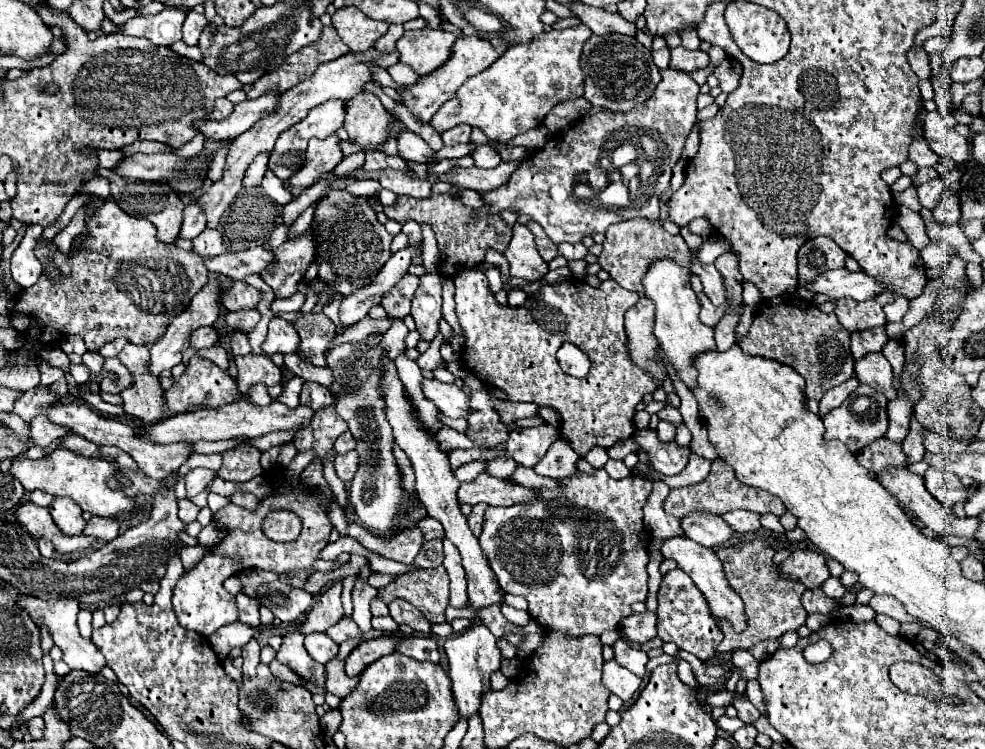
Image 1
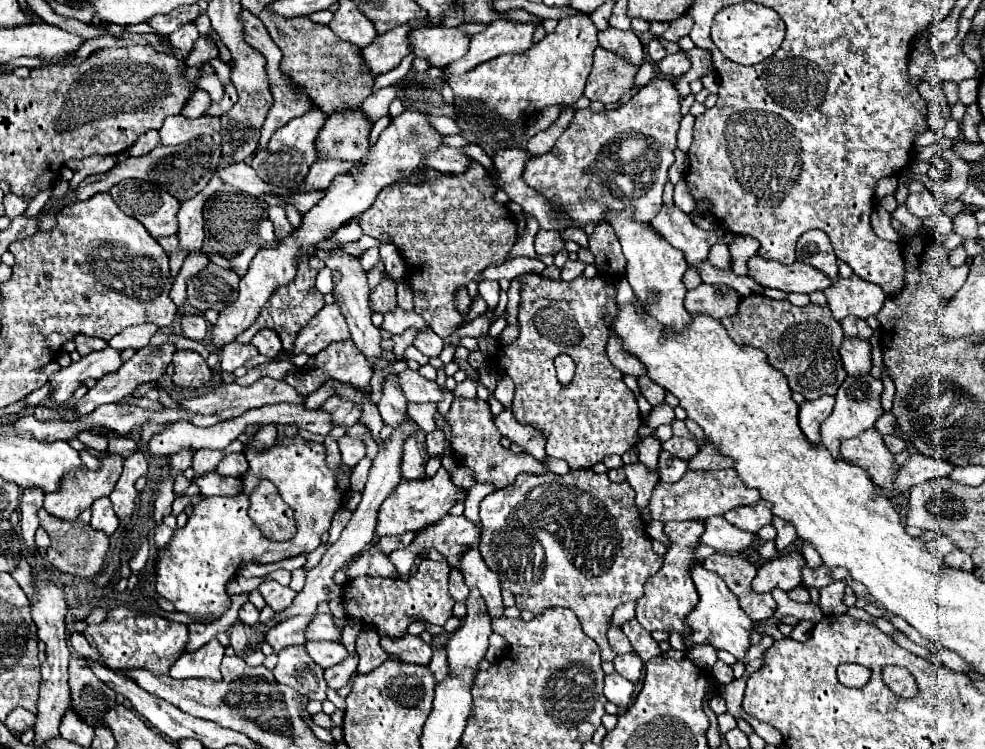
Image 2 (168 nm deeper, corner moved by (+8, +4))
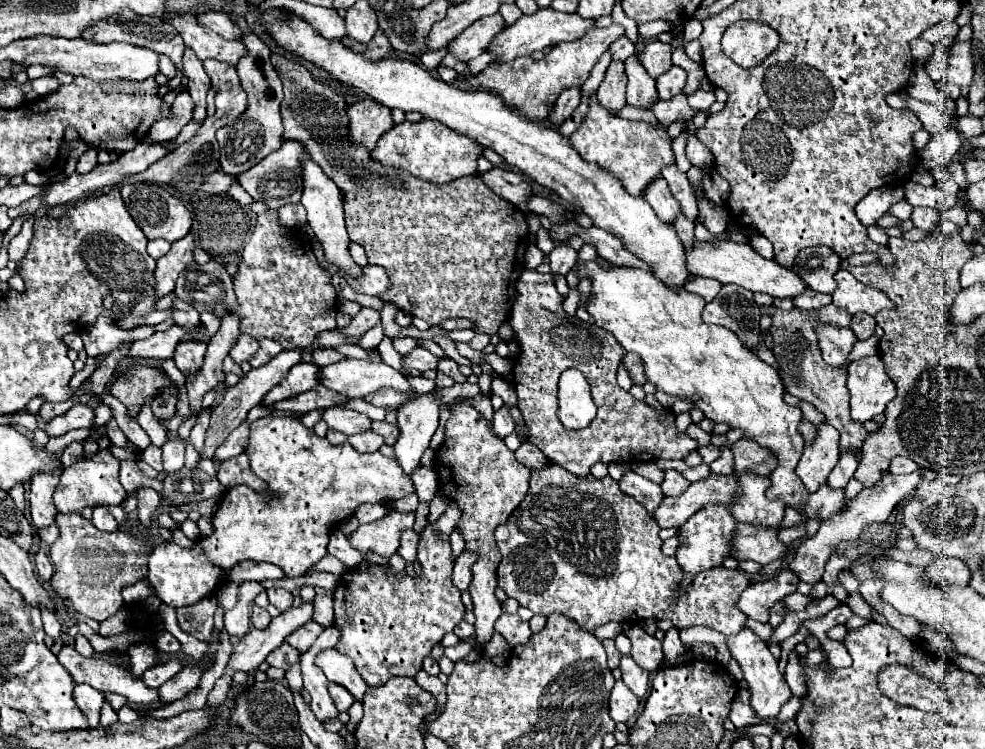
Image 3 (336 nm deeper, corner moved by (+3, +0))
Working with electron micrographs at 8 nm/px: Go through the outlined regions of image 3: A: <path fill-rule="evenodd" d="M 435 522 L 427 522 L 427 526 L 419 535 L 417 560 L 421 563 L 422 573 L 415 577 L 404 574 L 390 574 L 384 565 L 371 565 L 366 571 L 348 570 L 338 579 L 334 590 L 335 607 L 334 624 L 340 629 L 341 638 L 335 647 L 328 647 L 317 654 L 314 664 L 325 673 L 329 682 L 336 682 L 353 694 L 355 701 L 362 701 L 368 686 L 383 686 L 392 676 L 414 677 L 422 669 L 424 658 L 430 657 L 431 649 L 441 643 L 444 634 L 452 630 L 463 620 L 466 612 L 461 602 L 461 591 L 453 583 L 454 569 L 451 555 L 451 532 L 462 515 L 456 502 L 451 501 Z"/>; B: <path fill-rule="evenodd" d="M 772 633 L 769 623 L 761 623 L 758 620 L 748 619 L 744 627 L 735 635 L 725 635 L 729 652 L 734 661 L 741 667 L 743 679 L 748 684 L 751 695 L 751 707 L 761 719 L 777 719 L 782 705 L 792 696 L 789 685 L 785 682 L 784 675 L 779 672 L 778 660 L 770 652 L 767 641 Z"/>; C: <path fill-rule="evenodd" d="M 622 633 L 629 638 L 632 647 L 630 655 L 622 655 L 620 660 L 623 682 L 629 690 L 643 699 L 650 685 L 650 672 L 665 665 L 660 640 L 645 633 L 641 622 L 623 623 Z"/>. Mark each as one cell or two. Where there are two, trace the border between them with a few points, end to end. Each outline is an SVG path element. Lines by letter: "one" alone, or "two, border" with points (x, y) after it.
A: two, border (334, 648), (344, 653), (352, 661), (356, 671), (368, 685)
B: two, border (744, 627), (749, 627), (766, 643)
C: two, border (630, 654), (639, 665), (649, 673)

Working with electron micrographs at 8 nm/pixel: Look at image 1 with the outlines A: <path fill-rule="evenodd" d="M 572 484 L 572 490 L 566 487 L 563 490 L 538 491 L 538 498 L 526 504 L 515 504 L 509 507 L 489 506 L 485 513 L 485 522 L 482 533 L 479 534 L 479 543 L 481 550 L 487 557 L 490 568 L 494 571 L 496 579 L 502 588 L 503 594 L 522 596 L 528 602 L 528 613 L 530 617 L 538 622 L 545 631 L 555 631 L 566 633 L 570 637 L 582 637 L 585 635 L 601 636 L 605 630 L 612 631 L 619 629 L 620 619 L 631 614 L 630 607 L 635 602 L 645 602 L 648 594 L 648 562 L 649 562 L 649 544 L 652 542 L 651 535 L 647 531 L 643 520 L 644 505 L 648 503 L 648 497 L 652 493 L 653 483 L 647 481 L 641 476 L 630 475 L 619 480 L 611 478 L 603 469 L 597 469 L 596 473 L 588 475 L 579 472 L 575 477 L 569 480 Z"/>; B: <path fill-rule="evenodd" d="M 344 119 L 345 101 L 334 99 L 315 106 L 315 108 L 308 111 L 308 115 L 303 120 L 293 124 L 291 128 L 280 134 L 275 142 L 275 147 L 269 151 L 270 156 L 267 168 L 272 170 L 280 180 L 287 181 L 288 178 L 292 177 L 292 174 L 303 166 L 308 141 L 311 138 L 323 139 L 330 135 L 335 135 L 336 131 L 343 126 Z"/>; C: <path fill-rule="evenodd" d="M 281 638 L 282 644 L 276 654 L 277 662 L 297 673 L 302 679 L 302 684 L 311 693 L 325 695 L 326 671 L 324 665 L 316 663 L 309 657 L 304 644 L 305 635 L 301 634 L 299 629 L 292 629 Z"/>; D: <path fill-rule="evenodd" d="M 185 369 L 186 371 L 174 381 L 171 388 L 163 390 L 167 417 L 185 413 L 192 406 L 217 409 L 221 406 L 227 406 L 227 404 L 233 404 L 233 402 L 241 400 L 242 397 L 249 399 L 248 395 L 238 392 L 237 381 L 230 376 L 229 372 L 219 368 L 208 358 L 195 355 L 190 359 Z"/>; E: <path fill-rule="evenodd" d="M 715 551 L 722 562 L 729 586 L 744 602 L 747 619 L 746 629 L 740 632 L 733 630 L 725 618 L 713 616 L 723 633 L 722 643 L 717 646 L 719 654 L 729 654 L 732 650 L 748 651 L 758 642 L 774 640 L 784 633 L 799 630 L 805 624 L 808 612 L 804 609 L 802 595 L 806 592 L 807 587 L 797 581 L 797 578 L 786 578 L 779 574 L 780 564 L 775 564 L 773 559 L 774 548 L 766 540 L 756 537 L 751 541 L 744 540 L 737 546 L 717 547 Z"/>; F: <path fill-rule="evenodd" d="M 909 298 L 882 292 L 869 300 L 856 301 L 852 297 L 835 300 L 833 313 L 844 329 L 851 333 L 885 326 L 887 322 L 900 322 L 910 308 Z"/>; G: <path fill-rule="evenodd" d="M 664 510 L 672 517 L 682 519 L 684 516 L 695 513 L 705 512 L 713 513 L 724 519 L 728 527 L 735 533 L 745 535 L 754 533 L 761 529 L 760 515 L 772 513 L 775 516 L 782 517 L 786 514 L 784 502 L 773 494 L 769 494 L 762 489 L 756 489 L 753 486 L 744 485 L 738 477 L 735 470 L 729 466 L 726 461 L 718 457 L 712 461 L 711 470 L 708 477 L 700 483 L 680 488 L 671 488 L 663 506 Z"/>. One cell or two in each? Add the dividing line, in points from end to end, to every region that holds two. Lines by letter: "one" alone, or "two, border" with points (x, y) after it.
A: one
B: one
C: one
D: one
E: one
F: two, border (895, 295), (883, 307), (887, 321)
G: two, border (720, 515), (733, 509), (755, 511), (759, 515)

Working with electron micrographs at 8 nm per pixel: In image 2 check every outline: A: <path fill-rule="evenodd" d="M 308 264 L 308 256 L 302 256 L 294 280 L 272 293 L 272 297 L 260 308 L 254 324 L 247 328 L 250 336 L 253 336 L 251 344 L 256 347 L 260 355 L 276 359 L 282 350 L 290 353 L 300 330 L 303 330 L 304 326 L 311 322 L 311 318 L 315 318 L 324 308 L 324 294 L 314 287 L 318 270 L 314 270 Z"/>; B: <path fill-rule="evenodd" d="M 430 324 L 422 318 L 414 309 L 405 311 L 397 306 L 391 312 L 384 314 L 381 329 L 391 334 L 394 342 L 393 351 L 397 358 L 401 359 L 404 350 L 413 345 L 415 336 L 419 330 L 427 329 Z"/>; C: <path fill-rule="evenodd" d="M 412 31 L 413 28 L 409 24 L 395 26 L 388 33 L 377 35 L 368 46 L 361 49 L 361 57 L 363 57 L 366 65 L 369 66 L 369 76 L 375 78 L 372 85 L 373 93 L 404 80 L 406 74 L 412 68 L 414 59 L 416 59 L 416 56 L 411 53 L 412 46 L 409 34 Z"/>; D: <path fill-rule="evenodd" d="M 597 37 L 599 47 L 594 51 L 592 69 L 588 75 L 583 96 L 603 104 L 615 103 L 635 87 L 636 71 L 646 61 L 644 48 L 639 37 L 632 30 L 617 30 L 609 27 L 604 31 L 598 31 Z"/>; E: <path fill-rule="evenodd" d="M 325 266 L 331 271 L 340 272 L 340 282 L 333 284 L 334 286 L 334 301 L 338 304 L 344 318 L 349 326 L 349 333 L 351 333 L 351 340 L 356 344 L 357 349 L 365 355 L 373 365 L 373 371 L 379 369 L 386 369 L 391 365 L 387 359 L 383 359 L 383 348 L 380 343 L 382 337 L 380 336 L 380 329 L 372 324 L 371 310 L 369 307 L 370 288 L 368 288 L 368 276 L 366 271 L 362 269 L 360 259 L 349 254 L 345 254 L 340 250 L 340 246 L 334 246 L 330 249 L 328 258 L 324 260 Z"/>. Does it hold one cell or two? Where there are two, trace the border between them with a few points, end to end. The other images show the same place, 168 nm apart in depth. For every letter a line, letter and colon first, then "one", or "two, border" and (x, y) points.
A: two, border (253, 336), (260, 329), (269, 328), (277, 335), (283, 349)
B: two, border (418, 330), (413, 326), (408, 327), (393, 336)
C: two, border (411, 53), (408, 53), (389, 71), (379, 73), (374, 77)
D: two, border (599, 47), (610, 49), (638, 67)
E: one

